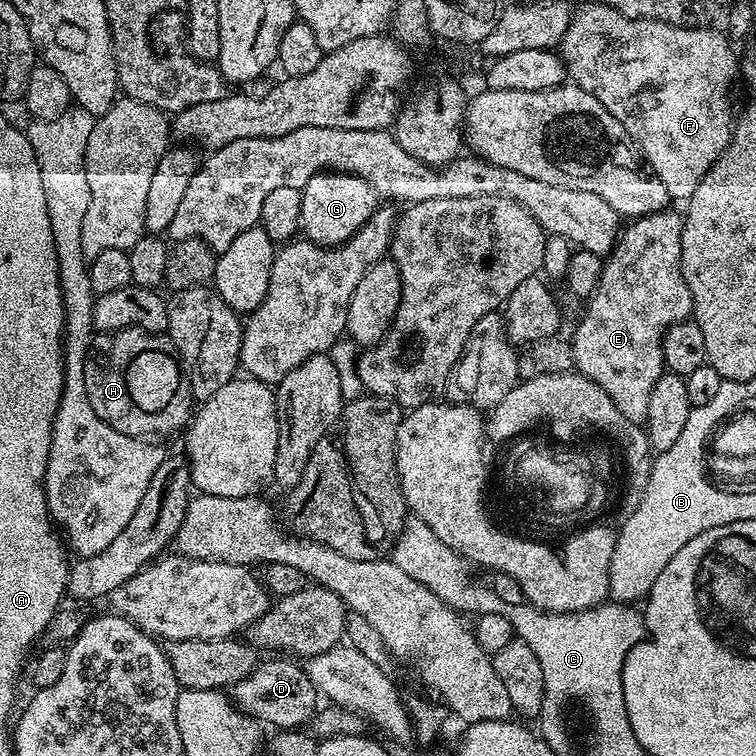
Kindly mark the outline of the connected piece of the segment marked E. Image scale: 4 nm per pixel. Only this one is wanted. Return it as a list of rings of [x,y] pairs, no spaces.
[[[672,211],[655,212],[633,219],[629,223],[632,225],[629,228],[627,225],[621,231],[620,239],[616,241],[615,248],[603,265],[596,289],[586,300],[588,309],[585,310],[576,333],[570,337],[575,371],[606,390],[625,421],[640,422],[645,419],[646,406],[650,406],[650,390],[654,390],[654,382],[658,382],[658,378],[666,371],[664,335],[671,324],[692,316],[692,295],[680,269],[684,221],[681,213]]]

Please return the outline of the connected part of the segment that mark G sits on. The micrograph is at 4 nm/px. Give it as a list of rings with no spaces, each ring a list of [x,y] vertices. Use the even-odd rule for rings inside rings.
[[[319,172],[300,192],[302,210],[300,227],[303,235],[323,248],[335,248],[345,244],[376,212],[378,197],[371,184],[351,172]]]

